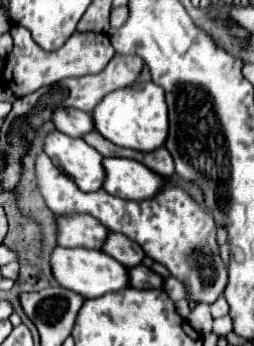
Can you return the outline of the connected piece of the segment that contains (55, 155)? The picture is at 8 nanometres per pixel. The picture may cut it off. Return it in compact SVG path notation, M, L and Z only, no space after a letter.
M55 131L45 139L45 153L81 191L97 191L103 187L103 155L83 139L71 139L69 135Z

